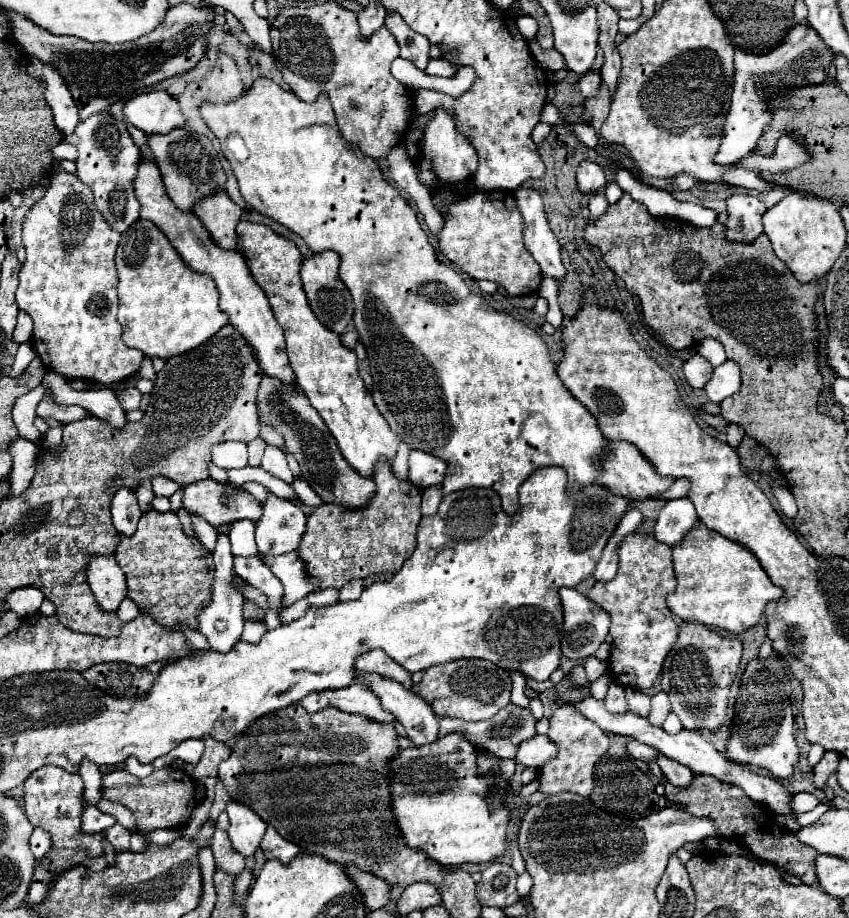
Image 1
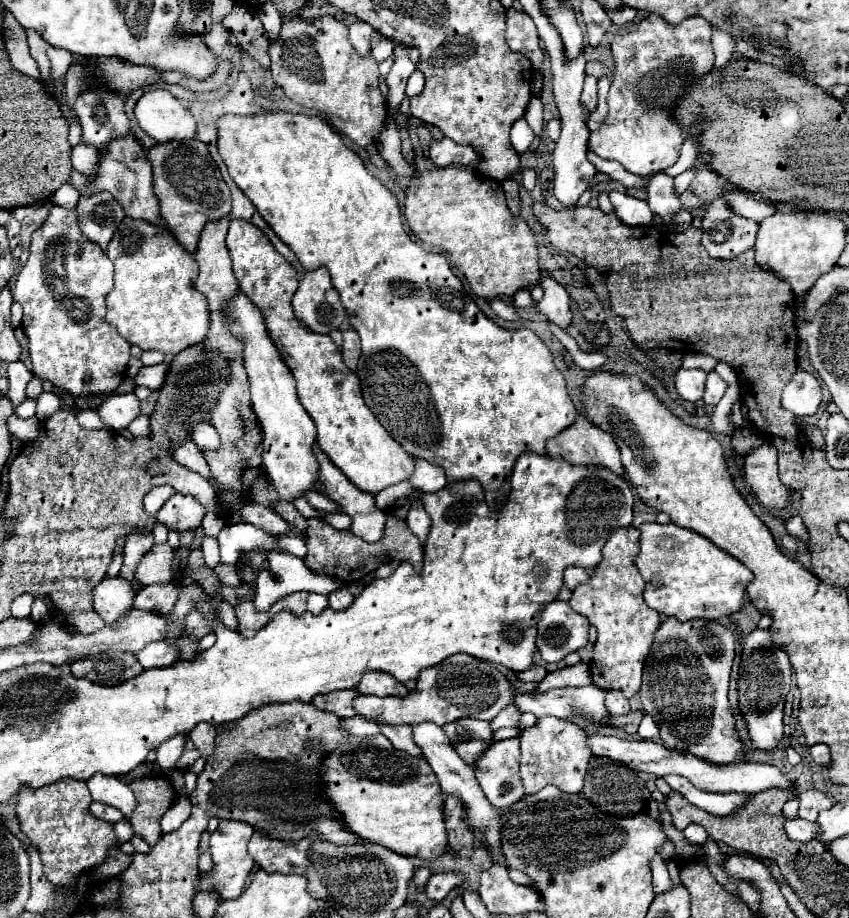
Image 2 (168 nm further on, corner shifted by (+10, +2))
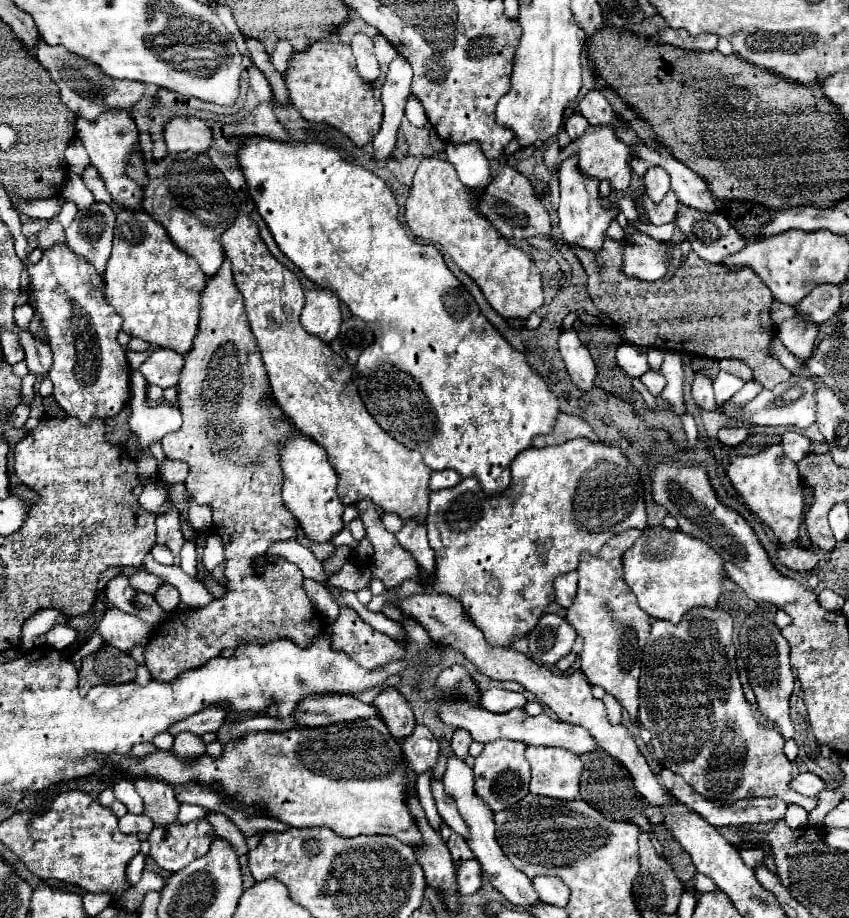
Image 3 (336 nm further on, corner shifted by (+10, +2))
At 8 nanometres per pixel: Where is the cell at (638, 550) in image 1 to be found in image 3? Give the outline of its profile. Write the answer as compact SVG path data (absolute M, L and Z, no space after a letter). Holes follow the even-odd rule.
M628 529L608 539L598 555L582 553L578 565L578 593L566 615L566 621L572 623L580 637L584 637L584 649L580 653L582 673L590 685L598 685L606 689L606 693L612 693L632 719L636 719L638 711L640 661L642 649L650 635L652 617L640 609L636 595L632 595L632 589L624 583L622 555L640 535L640 529Z

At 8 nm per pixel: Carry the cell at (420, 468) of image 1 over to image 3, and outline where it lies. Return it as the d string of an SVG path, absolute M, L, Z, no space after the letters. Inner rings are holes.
M434 471L430 477L430 489L446 489L446 487L454 487L456 483L460 483L460 475L456 475L454 471Z

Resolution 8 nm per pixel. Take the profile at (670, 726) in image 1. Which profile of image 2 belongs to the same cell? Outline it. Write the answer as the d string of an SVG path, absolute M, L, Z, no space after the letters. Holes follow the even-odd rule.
M644 715L642 717L642 723L640 723L640 729L638 729L638 735L646 741L650 739L656 739L658 737L658 727L654 725L654 719L650 715Z

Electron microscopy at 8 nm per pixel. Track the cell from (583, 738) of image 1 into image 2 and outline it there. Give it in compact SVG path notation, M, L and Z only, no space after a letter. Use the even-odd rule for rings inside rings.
M538 719L534 727L520 733L520 775L526 795L538 793L546 785L556 785L564 793L580 793L588 761L592 753L588 751L588 733L578 725L564 719Z

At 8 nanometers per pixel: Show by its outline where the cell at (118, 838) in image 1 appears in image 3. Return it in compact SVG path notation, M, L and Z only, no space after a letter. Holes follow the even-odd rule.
M126 813L120 821L120 831L122 833L150 833L154 829L154 823L146 817L146 815L132 815L132 813Z

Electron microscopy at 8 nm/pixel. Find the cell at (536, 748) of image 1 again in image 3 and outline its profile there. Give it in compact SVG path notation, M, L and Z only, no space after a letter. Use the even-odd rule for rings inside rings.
M496 739L484 745L484 751L476 757L474 763L474 787L476 793L484 799L484 803L492 811L502 811L518 803L522 797L528 795L528 783L530 783L530 765L524 759L526 745L520 741L508 741L508 739Z

